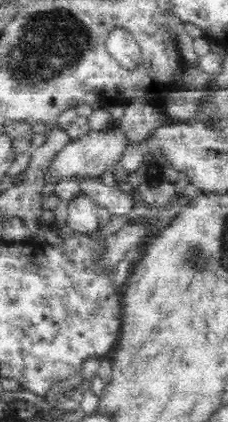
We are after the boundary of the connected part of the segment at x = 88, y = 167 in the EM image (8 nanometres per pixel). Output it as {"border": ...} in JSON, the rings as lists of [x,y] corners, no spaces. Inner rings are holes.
{"border":[[[119,128],[107,132],[90,130],[86,135],[69,141],[63,148],[55,151],[49,164],[45,168],[40,168],[40,175],[36,176],[35,185],[41,186],[41,189],[44,185],[57,187],[75,175],[97,178],[101,174],[109,172],[110,168],[120,159],[126,143],[127,141]]]}

